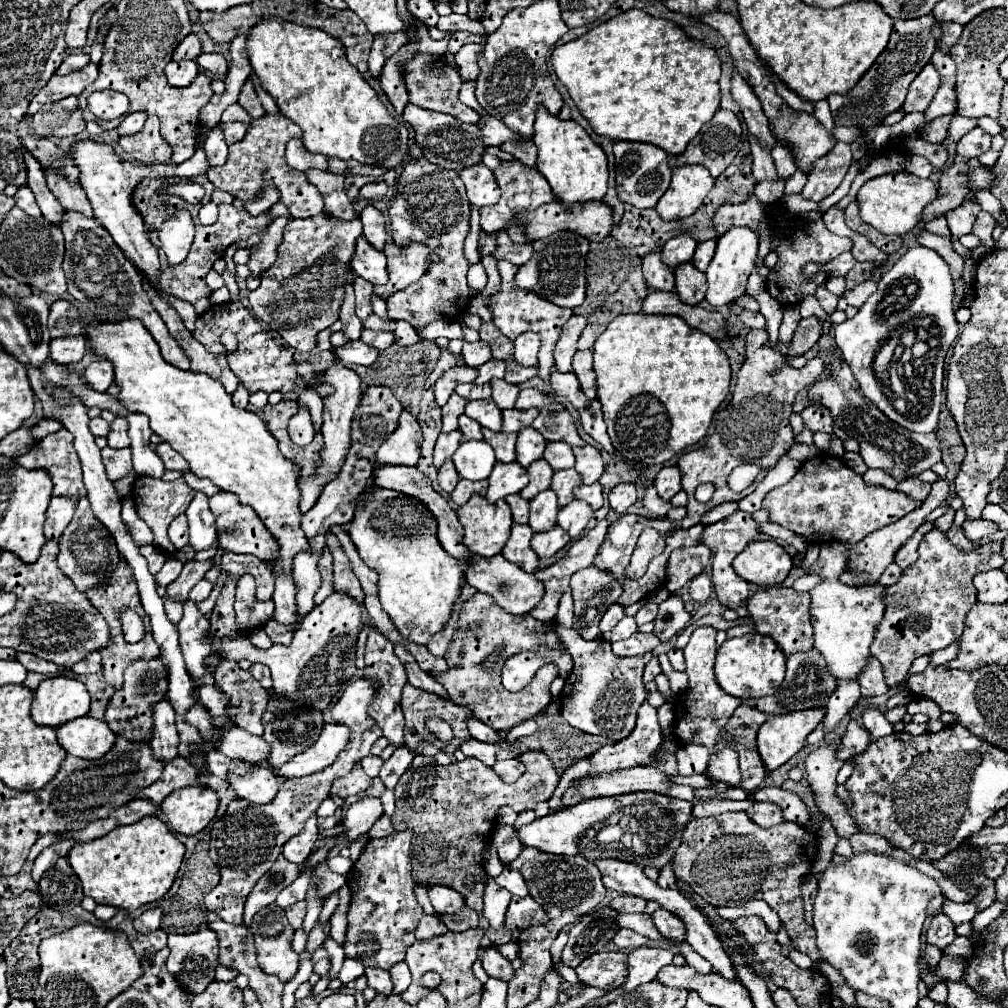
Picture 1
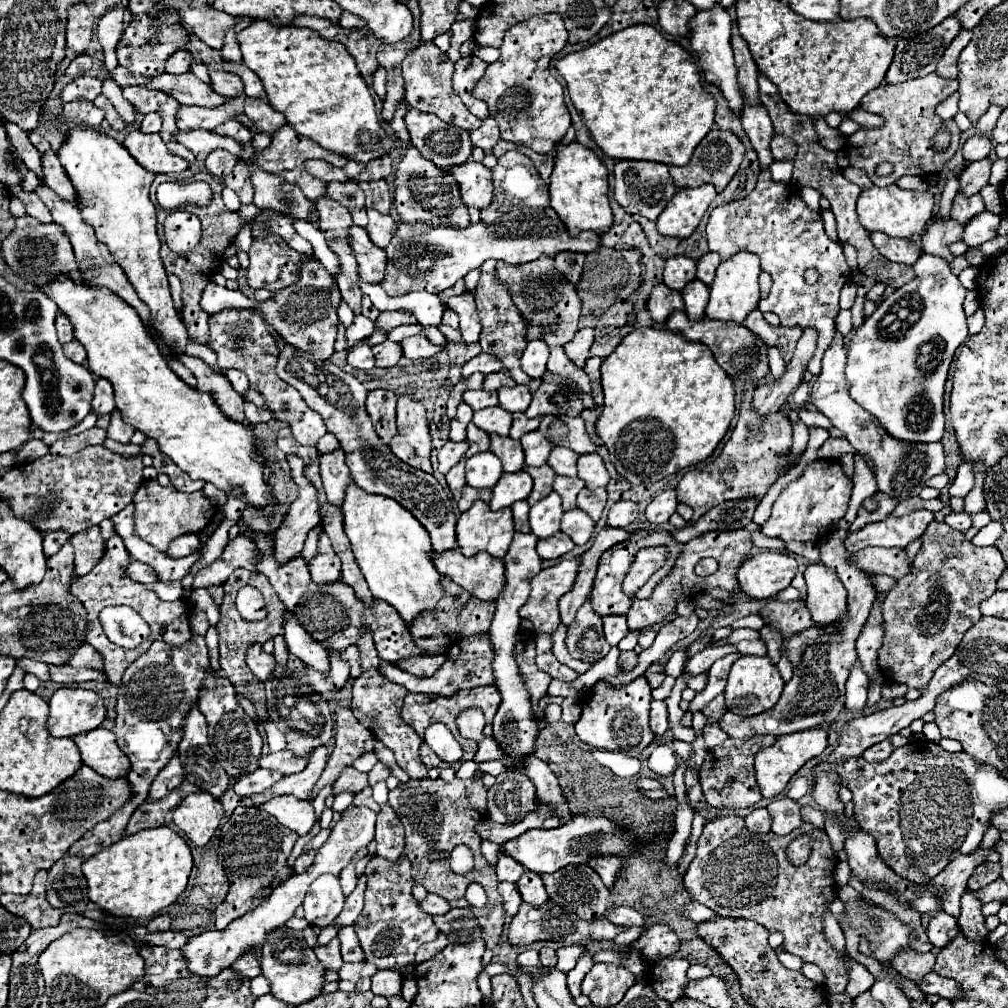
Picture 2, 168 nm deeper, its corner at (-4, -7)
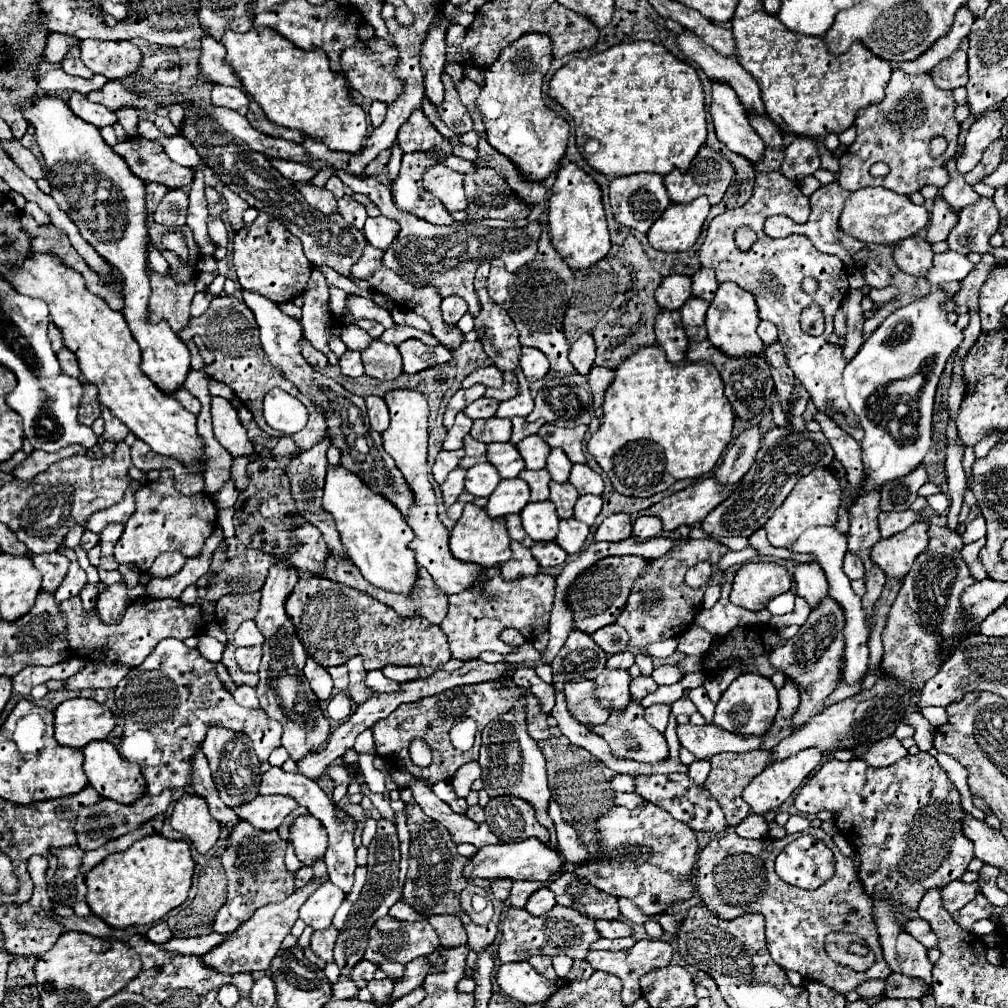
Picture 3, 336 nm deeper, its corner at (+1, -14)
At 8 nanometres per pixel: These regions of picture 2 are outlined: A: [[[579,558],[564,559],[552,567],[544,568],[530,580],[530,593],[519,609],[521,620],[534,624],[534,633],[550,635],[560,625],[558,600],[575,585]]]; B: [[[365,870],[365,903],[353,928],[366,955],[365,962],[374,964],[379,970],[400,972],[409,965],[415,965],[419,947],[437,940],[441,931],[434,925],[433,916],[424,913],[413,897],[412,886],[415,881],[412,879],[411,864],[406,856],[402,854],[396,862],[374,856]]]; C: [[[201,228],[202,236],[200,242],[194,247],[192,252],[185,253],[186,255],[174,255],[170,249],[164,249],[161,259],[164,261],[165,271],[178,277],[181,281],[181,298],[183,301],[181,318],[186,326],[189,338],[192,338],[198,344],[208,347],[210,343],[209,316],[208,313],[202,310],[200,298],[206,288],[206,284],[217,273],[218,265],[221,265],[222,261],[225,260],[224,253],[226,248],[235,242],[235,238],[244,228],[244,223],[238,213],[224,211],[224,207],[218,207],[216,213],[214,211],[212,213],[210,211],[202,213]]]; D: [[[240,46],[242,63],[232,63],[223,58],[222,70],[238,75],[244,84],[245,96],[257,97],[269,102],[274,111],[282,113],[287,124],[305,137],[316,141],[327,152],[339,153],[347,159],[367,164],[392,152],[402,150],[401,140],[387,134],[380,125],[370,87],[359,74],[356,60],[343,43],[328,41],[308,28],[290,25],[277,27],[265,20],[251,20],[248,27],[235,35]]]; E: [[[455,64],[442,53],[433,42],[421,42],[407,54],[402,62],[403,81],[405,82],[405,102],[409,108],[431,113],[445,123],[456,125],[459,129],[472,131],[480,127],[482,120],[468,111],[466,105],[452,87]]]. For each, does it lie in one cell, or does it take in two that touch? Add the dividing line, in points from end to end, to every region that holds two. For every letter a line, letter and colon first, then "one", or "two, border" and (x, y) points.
A: one
B: one
C: one
D: two, border (242, 62), (259, 78), (267, 100)
E: one

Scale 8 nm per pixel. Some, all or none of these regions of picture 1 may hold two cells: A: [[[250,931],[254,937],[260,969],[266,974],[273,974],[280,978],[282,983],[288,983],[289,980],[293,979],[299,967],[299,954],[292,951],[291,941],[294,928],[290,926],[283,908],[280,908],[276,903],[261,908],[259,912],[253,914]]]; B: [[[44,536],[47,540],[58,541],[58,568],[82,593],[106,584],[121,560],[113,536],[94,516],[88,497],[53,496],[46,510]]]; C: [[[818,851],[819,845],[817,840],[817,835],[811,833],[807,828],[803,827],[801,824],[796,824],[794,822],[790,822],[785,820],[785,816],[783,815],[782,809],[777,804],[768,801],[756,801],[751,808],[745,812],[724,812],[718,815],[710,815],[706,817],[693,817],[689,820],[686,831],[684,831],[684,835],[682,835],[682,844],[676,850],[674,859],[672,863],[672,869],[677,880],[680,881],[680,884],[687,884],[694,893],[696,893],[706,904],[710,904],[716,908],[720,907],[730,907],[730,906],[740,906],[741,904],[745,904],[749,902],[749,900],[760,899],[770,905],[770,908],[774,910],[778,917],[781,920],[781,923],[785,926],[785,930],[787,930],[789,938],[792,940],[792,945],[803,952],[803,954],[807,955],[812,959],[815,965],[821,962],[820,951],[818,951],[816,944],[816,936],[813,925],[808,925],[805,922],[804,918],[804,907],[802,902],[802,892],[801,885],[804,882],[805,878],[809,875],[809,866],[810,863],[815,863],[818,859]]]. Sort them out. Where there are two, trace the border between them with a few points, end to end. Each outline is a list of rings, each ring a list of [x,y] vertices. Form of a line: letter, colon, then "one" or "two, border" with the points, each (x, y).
A: one
B: two, border (78, 499), (71, 520), (63, 529), (58, 540)
C: two, border (746, 811), (745, 813), (757, 825), (763, 827), (786, 821)

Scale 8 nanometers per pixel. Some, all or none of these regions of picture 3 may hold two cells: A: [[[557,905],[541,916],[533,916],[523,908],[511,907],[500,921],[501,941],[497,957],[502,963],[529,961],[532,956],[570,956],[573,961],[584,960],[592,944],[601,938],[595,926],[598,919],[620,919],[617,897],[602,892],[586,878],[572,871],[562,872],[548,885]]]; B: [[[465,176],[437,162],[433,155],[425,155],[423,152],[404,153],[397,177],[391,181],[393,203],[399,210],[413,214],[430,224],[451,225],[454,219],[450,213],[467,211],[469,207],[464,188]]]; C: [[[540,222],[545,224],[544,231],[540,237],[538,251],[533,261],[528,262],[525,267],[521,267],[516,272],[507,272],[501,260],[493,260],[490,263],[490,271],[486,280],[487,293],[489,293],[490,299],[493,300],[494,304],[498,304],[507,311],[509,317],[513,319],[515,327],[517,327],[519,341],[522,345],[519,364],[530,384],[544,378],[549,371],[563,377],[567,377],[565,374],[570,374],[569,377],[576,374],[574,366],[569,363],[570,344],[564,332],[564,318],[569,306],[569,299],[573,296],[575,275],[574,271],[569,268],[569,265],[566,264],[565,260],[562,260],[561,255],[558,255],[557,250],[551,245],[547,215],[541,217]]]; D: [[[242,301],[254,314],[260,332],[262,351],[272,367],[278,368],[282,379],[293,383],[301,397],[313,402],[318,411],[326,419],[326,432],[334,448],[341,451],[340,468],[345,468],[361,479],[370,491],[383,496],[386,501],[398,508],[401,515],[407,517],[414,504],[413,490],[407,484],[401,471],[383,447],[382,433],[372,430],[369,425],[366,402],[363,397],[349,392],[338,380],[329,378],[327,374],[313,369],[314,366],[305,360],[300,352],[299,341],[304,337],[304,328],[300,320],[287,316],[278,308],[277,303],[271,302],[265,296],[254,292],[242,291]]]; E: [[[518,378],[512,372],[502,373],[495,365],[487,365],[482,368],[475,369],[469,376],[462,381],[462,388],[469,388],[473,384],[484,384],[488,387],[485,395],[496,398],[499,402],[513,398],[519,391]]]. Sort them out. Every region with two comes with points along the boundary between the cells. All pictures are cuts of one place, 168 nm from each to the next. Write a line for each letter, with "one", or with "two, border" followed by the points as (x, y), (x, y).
A: two, border (557, 905), (570, 907), (582, 915), (593, 917), (596, 920)
B: two, border (437, 162), (423, 173), (422, 183), (449, 213)
C: two, border (522, 347), (536, 347), (547, 358), (550, 370)
D: one
E: two, border (503, 373), (500, 386), (488, 388)

